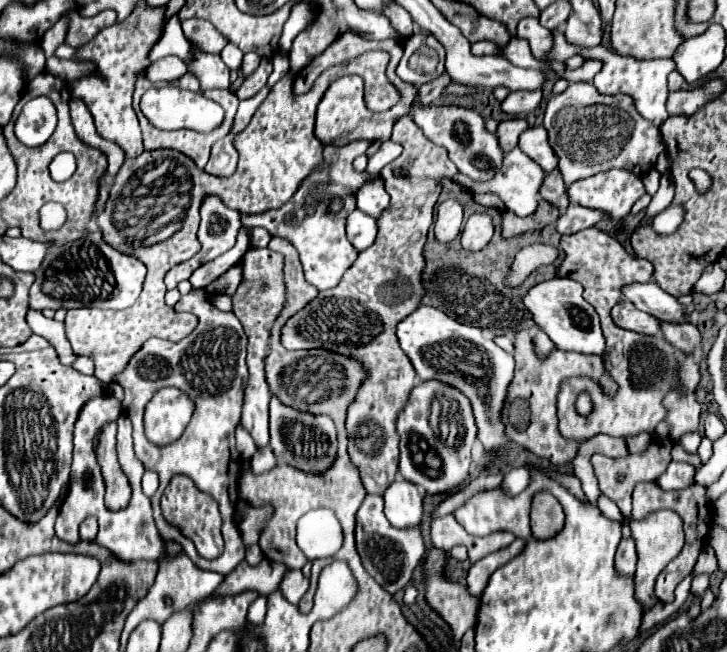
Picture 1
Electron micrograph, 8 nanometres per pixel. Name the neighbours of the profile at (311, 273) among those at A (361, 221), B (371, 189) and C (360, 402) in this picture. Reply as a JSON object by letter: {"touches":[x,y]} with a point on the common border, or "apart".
{"A":{"touches":[346,233]},"B":{"touches":[361,185]},"C":{"touches":[342,275]}}

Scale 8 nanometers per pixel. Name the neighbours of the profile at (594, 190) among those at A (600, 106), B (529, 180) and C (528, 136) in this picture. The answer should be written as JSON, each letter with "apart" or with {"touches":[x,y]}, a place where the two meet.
{"A":{"touches":[606,171]},"B":"apart","C":"apart"}

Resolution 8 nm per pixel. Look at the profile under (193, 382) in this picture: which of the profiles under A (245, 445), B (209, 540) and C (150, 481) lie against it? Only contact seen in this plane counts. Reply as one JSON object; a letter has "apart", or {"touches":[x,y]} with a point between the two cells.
{"A":{"touches":[235,438]},"B":{"touches":[218,508]},"C":{"touches":[159,480]}}

